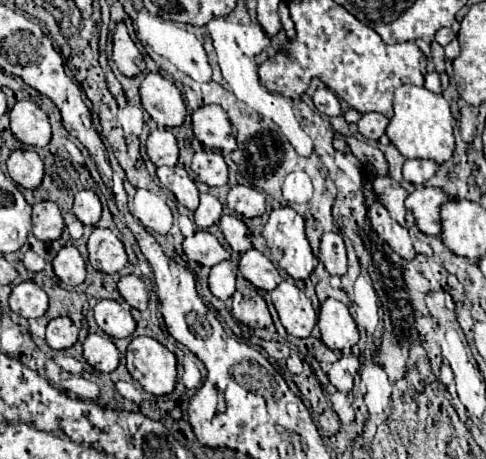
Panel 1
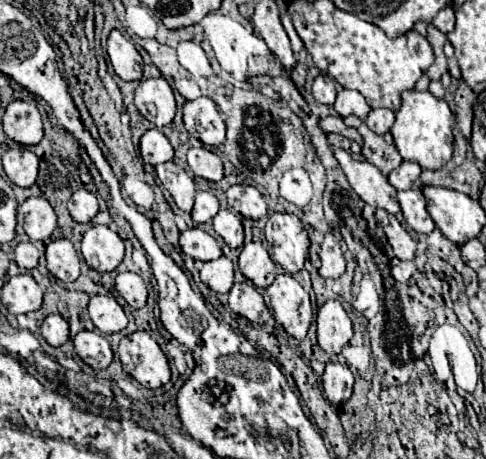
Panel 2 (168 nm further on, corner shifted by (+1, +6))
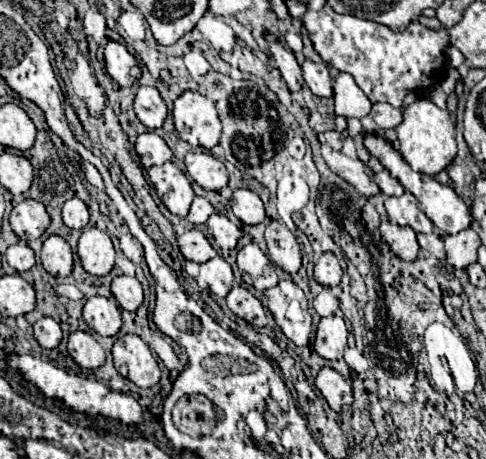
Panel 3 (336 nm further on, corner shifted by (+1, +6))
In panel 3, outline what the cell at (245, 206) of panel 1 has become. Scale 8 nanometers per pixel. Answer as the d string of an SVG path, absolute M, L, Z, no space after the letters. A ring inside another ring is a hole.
M236 189L230 199L230 207L234 215L246 225L258 225L266 219L262 199L250 189Z

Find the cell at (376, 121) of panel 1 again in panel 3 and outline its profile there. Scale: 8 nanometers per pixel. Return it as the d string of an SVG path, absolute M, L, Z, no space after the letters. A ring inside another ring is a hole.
M374 103L370 115L376 121L378 129L382 129L382 131L394 129L402 121L402 111L392 107L392 105L388 105L388 103Z

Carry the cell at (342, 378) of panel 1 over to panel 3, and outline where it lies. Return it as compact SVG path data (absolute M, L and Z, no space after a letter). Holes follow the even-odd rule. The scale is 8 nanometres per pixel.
M322 367L316 377L316 387L328 401L334 411L340 411L344 405L352 405L352 385L336 369Z

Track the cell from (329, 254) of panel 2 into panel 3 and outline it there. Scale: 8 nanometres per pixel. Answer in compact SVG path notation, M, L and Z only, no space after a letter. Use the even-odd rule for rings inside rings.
M324 253L314 265L314 279L326 287L338 285L342 279L342 267L334 253Z

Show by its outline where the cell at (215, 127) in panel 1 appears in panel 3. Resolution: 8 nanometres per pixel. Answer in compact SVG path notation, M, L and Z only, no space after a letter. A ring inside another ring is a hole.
M186 91L174 101L174 125L188 143L212 149L220 141L222 125L212 101L200 93Z

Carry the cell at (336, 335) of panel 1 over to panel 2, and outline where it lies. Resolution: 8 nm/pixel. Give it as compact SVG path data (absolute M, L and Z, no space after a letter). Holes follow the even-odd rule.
M328 301L318 309L318 345L330 353L338 355L342 347L352 339L352 321L340 301Z

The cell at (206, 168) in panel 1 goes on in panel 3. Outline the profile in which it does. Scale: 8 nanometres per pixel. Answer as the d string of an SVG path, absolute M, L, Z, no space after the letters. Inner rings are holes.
M190 151L184 157L184 165L186 165L186 171L190 173L190 177L204 189L218 191L218 189L226 187L226 183L228 183L228 171L226 171L224 163L210 153Z

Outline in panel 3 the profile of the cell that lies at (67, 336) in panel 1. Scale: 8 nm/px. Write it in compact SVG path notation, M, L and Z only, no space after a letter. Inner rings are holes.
M42 317L40 321L34 323L34 339L44 347L44 349L54 349L62 341L62 329L60 323L54 321L52 317Z

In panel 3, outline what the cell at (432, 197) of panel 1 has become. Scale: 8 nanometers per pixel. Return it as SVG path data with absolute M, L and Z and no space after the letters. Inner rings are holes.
M404 193L400 197L390 197L390 199L386 199L384 205L386 205L390 221L396 221L398 225L408 225L416 233L432 233L434 225L420 211L420 205L412 193Z

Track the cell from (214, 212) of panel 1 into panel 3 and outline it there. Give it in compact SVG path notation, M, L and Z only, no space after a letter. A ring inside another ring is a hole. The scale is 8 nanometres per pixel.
M196 197L192 201L192 207L190 207L190 213L188 213L186 219L190 223L194 223L194 225L200 225L200 223L206 223L212 213L216 213L216 209L212 207L212 203L208 199L204 199L204 197Z

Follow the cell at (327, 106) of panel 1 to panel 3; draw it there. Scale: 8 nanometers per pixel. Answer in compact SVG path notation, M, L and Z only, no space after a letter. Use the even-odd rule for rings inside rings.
M304 61L302 63L304 71L304 81L310 87L310 91L318 97L332 97L332 77L328 73L326 63L314 63L314 61Z

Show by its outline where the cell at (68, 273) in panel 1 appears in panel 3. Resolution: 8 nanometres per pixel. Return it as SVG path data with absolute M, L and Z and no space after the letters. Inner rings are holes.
M52 235L44 241L40 261L42 261L44 269L54 277L68 277L72 273L72 267L74 267L72 249L58 235Z

